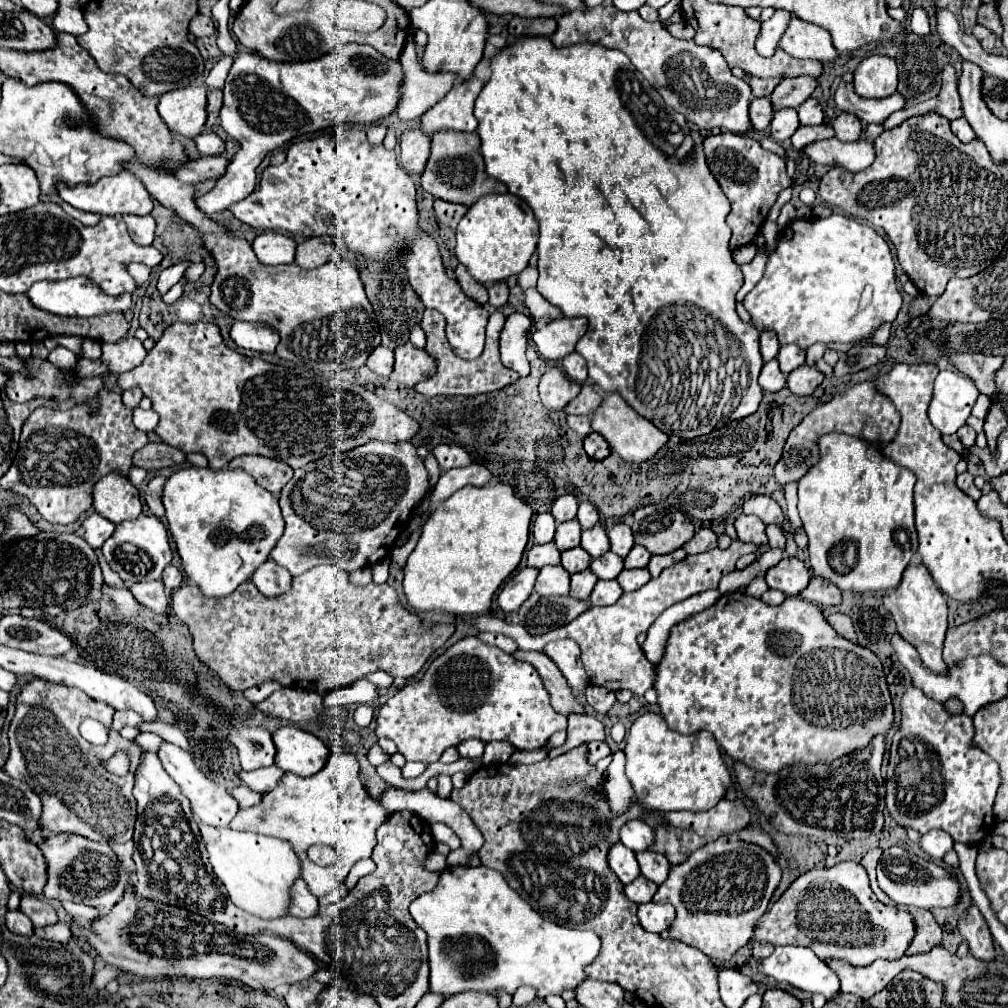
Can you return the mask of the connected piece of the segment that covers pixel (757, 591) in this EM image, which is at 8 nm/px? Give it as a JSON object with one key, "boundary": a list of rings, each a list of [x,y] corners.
{"boundary":[[[753,578],[753,582],[747,586],[747,594],[753,596],[753,598],[761,598],[761,594],[767,590],[767,584],[763,578]]]}

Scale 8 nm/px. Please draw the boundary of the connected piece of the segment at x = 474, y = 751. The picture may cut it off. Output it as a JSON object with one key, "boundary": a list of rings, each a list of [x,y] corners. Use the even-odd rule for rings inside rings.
{"boundary":[[[467,740],[467,742],[459,744],[457,750],[459,750],[459,754],[465,756],[465,758],[481,758],[481,756],[483,756],[483,746],[485,746],[485,744],[479,742],[479,740]]]}

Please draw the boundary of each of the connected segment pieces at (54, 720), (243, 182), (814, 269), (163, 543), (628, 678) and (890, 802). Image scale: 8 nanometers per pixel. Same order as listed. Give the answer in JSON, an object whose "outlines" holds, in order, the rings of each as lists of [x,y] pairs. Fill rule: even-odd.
{"outlines":[[[[45,678],[25,682],[17,694],[15,708],[15,716],[9,724],[11,752],[5,772],[11,778],[35,786],[35,792],[43,802],[43,828],[51,834],[67,832],[95,842],[109,842],[113,838],[115,842],[129,840],[137,820],[137,802],[131,794],[133,776],[145,750],[131,740],[125,740],[115,730],[111,730],[107,746],[93,746],[79,734],[79,724],[85,718],[95,718],[105,726],[111,726],[115,708],[93,700],[79,688],[55,684]],[[115,750],[127,750],[131,756],[129,772],[117,778],[101,766],[105,754],[111,758]]],[[[347,44],[341,50],[333,50],[321,58],[307,62],[275,62],[253,52],[239,52],[233,58],[233,66],[225,80],[225,90],[223,90],[225,98],[219,120],[223,130],[235,140],[239,140],[241,148],[229,162],[225,176],[215,184],[215,188],[205,196],[197,198],[197,206],[207,216],[211,216],[213,212],[227,210],[231,204],[249,196],[255,188],[255,168],[261,164],[265,154],[273,152],[275,148],[281,148],[285,142],[289,142],[295,136],[311,134],[347,122],[379,124],[385,116],[389,116],[397,108],[401,78],[403,72],[399,62],[391,62],[383,54],[375,52],[375,48],[361,44]]],[[[833,212],[829,218],[793,220],[791,224],[787,224],[787,226],[781,230],[779,244],[777,244],[775,252],[769,254],[769,260],[767,260],[763,278],[761,278],[759,284],[745,296],[743,306],[745,306],[745,310],[751,314],[751,318],[753,318],[751,322],[753,322],[759,330],[771,328],[771,330],[777,332],[779,344],[797,344],[797,346],[801,346],[803,350],[807,350],[807,348],[813,346],[815,342],[843,342],[843,344],[851,344],[851,342],[869,338],[883,322],[893,322],[893,320],[897,318],[897,312],[901,310],[901,290],[899,290],[899,286],[897,286],[895,262],[893,262],[893,256],[891,256],[891,250],[889,250],[887,242],[885,242],[871,226],[861,224],[861,222],[857,222],[855,218],[843,216],[843,214],[839,214],[839,212]]],[[[141,514],[135,520],[117,524],[111,538],[105,540],[105,544],[103,544],[103,556],[127,586],[131,586],[135,582],[159,580],[163,574],[163,568],[173,558],[171,546],[169,546],[169,532],[159,518]]],[[[737,540],[737,542],[731,542],[731,546],[727,550],[715,548],[711,552],[687,556],[685,560],[663,570],[659,578],[649,580],[649,584],[645,584],[643,588],[639,588],[635,592],[625,592],[613,606],[605,606],[605,608],[593,606],[587,612],[583,612],[581,616],[577,616],[573,622],[569,622],[567,626],[561,626],[561,628],[541,634],[541,636],[531,636],[521,624],[509,624],[501,618],[493,618],[493,616],[477,618],[475,626],[483,632],[501,632],[501,634],[513,638],[521,650],[539,650],[541,652],[547,642],[553,642],[557,638],[571,638],[581,646],[581,662],[585,666],[585,672],[587,672],[591,684],[603,686],[613,692],[629,690],[635,696],[643,696],[645,690],[649,690],[653,686],[655,666],[643,656],[641,646],[635,646],[635,638],[641,632],[649,630],[649,626],[657,620],[657,616],[665,608],[669,608],[673,602],[681,602],[703,590],[717,588],[721,576],[733,572],[735,562],[743,554],[751,554],[751,552],[755,552],[753,544],[745,544],[745,542]]],[[[907,686],[901,698],[901,724],[891,742],[891,758],[887,766],[887,810],[903,828],[913,828],[919,834],[931,828],[941,828],[955,842],[979,844],[995,826],[993,800],[1001,786],[999,764],[971,744],[973,720],[963,714],[949,714],[941,704],[931,704],[915,686]]]]}

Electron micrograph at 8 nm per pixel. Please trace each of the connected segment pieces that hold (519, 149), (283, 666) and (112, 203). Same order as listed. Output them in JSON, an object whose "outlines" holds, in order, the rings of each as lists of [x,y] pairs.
{"outlines":[[[[519,38],[491,60],[491,70],[493,74],[489,82],[475,100],[475,118],[479,120],[477,134],[481,136],[485,170],[491,178],[507,184],[509,192],[525,200],[535,214],[539,224],[539,294],[557,306],[567,318],[585,316],[589,320],[589,332],[577,342],[577,352],[587,360],[589,378],[601,386],[605,394],[619,392],[637,414],[653,422],[667,436],[699,436],[699,432],[709,434],[733,420],[755,414],[763,400],[763,390],[757,384],[759,372],[763,368],[763,358],[759,352],[759,330],[753,324],[745,324],[735,312],[735,294],[743,286],[743,274],[739,264],[735,264],[729,248],[731,228],[727,226],[725,218],[731,206],[707,166],[702,144],[699,142],[694,145],[691,158],[687,157],[683,161],[667,160],[666,154],[655,148],[647,136],[643,136],[643,130],[637,126],[631,108],[645,108],[647,102],[653,102],[661,108],[667,106],[655,88],[651,88],[651,84],[643,78],[643,74],[635,70],[635,66],[619,50],[609,50],[591,42],[555,48],[549,38]]],[[[315,566],[301,576],[293,576],[289,592],[275,598],[263,596],[251,580],[243,582],[225,598],[207,598],[195,584],[183,584],[173,592],[171,606],[189,626],[199,660],[215,670],[231,690],[247,690],[265,680],[277,680],[291,688],[329,692],[349,686],[377,670],[383,670],[393,678],[411,678],[455,632],[453,624],[423,622],[419,616],[413,616],[401,606],[393,586],[377,586],[373,582],[355,586],[349,582],[349,572],[337,570],[335,566]]],[[[121,170],[117,176],[101,178],[99,182],[89,184],[89,186],[87,184],[79,184],[79,186],[67,188],[65,182],[57,180],[55,188],[57,188],[57,194],[65,202],[69,202],[71,206],[75,206],[79,210],[85,210],[85,212],[107,214],[107,216],[115,216],[115,214],[139,214],[139,216],[143,216],[143,214],[149,214],[153,210],[151,194],[143,186],[143,182],[139,178],[135,178],[131,172],[125,172],[125,170]]]]}

